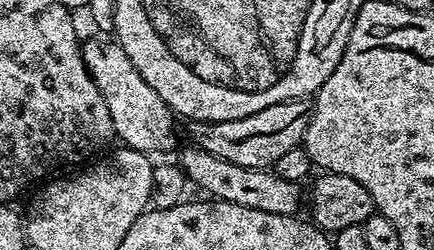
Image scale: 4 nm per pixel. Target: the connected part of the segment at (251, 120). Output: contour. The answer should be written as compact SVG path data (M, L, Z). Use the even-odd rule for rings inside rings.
M289 99L287 103L268 105L268 109L260 109L236 121L187 122L186 135L193 146L212 153L212 157L232 161L232 165L270 169L276 161L280 161L282 154L288 153L288 149L299 146L305 140L311 110L309 102Z

